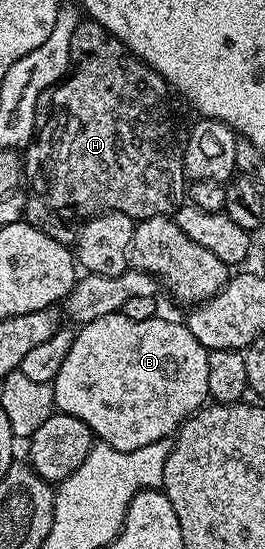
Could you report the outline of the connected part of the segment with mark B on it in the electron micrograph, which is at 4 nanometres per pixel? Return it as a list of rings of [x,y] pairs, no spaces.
[[[120,312],[82,323],[73,340],[73,348],[69,348],[69,356],[65,356],[65,364],[61,364],[61,372],[57,372],[53,383],[54,409],[60,414],[77,416],[98,441],[121,452],[133,452],[145,448],[145,444],[170,439],[184,420],[208,401],[207,352],[187,325],[182,321],[170,322],[162,316],[129,320],[129,316]]]

